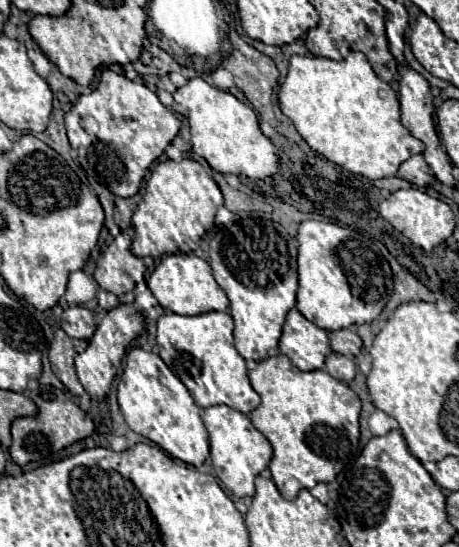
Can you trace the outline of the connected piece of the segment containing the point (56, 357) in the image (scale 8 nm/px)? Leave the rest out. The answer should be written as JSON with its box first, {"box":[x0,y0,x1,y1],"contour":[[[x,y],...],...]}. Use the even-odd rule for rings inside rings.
{"box":[48,330,86,396],"contour":[[[58,330],[50,343],[48,352],[49,361],[52,364],[52,372],[56,374],[56,378],[74,396],[86,394],[86,390],[80,384],[80,380],[76,376],[76,370],[74,370],[74,356],[78,354],[78,344],[82,344],[82,342],[76,342],[64,330]]]}

